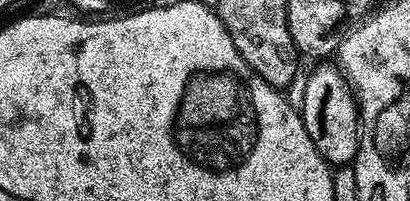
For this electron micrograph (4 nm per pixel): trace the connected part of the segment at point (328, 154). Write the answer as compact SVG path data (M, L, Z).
M338 67L319 68L307 80L303 88L303 108L301 104L301 115L303 125L317 150L323 155L324 160L332 166L350 165L354 161L359 149L359 133L361 125L359 122L359 106L355 103L355 97L347 83L346 76Z

